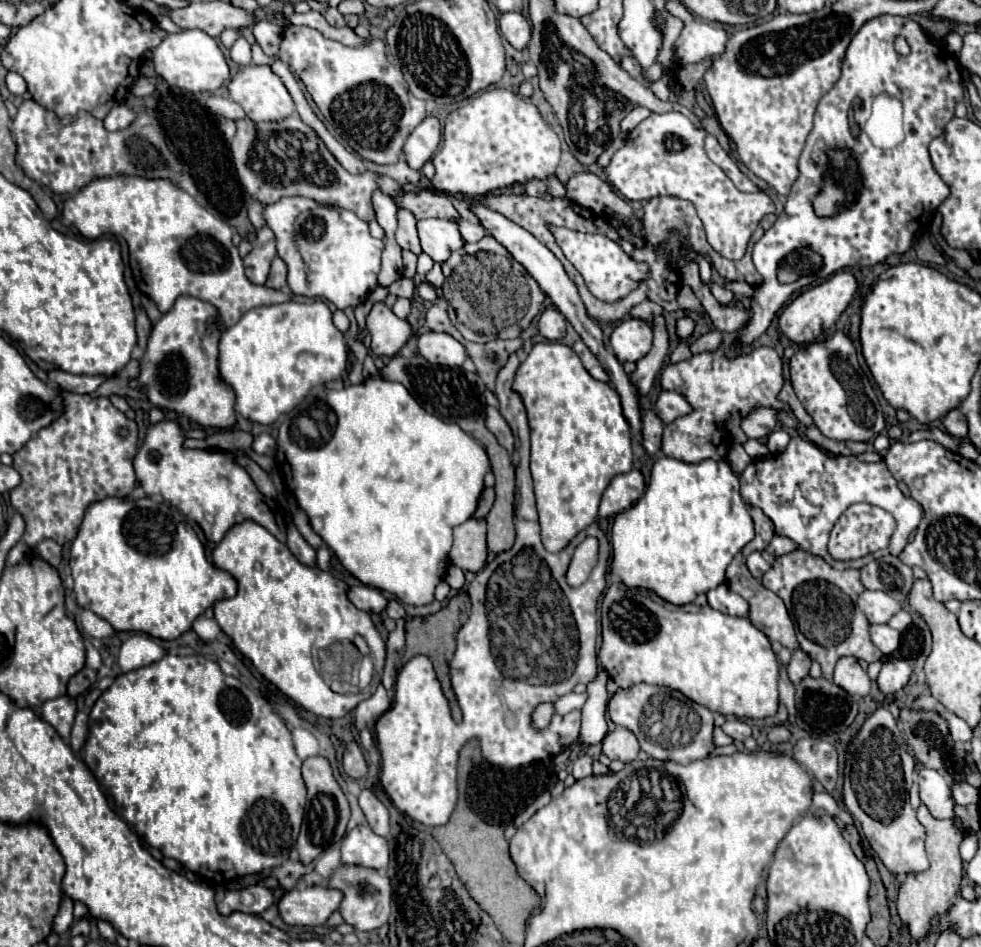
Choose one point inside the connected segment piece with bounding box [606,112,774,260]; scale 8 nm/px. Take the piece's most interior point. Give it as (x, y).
(664, 156)

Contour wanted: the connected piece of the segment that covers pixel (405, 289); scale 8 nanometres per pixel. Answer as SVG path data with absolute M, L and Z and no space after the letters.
M400 278L400 280L392 282L392 284L388 286L388 294L412 298L412 294L414 294L414 280L410 280L410 278Z

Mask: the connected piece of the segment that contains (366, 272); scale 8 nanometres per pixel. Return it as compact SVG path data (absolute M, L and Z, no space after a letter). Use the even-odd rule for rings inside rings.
M282 198L276 204L270 204L264 208L264 218L266 224L272 228L276 236L276 248L278 256L288 264L288 286L294 294L304 294L304 296L314 296L314 298L326 298L336 308L344 310L346 306L358 306L368 298L368 294L376 288L378 284L378 274L380 274L380 256L384 250L384 242L378 238L370 236L368 222L358 218L350 210L340 210L340 208L330 208L324 204L318 204L308 198ZM306 222L314 222L314 228L308 230L304 228Z

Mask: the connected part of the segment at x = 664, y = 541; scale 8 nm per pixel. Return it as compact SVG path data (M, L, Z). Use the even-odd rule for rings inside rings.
M660 456L656 462L654 462L654 468L652 468L652 476L650 476L650 486L648 490L644 492L644 496L632 506L628 508L626 512L620 512L616 518L614 518L614 524L612 524L612 550L614 550L614 556L612 556L612 572L620 576L620 580L630 586L630 588L646 588L646 590L652 590L656 592L660 598L664 598L666 602L670 604L690 604L694 602L694 598L702 592L708 592L710 588L716 588L718 584L724 582L726 578L726 568L728 564L732 562L732 558L754 538L754 522L750 518L750 512L740 496L740 482L738 482L738 476L732 472L730 464L726 460L702 460L698 464L688 464L688 462L682 462L682 460L676 460L676 458L670 458L670 456Z

